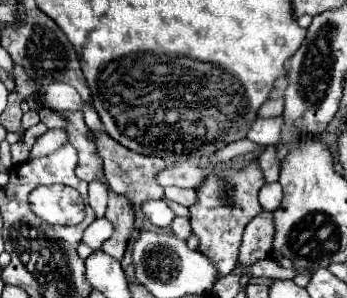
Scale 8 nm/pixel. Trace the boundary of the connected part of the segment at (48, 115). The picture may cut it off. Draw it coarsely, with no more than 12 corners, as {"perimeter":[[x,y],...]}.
{"perimeter":[[43,107],[39,111],[41,121],[51,127],[65,129],[65,117],[53,109]]}

